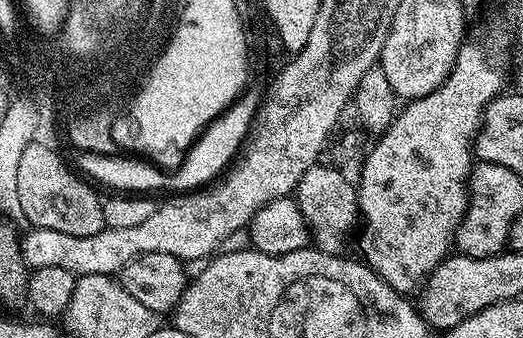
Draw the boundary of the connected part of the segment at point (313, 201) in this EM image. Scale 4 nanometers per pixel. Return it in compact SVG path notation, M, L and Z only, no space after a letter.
M328 163L311 165L306 175L302 175L302 179L296 184L294 198L308 225L311 244L323 253L343 254L348 236L351 233L353 236L361 220L360 204L356 198L356 185L353 178L347 173L341 173L339 168Z

